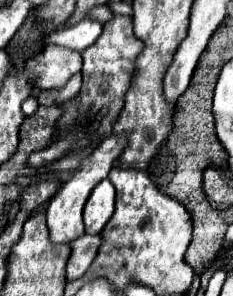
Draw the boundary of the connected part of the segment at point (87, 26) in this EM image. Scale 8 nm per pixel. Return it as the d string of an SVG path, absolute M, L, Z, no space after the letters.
M84 17L78 25L62 27L60 31L50 31L42 39L42 45L60 45L74 51L84 51L100 37L100 33L102 33L102 23L98 23L96 19Z

